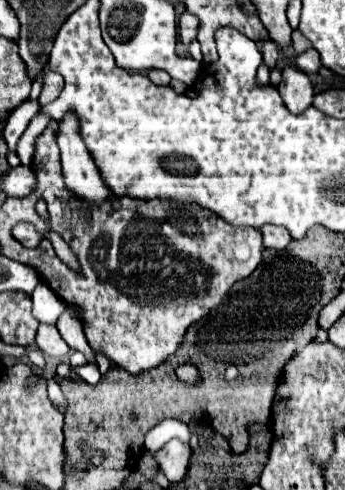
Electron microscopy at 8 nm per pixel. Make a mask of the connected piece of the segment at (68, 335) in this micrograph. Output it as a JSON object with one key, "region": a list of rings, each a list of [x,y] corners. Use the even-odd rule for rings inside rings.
{"region":[[[65,310],[65,312],[59,316],[59,320],[57,320],[55,326],[57,326],[59,334],[61,334],[63,340],[69,344],[71,350],[79,350],[79,352],[87,354],[89,362],[95,364],[95,360],[93,360],[95,352],[89,348],[87,338],[85,338],[85,334],[83,334],[83,326],[81,326],[79,320],[75,320],[75,318],[73,318],[71,314],[67,314],[67,310]]]}

